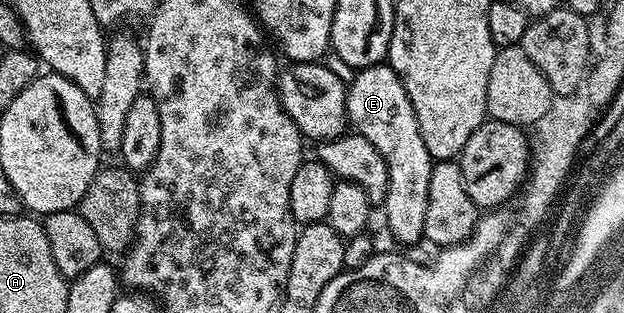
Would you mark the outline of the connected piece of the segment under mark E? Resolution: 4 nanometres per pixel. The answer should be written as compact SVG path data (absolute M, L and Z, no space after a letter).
M376 65L373 67L364 67L354 72L353 78L347 83L347 122L353 128L354 134L365 137L381 157L385 157L387 166L387 196L383 199L381 210L387 214L387 227L391 230L391 235L399 243L415 243L423 239L423 230L425 229L425 201L429 197L429 173L431 172L432 158L429 149L425 149L425 141L421 138L421 129L417 125L417 113L413 113L413 105L409 101L409 93L405 85L399 80L399 74L389 65Z

